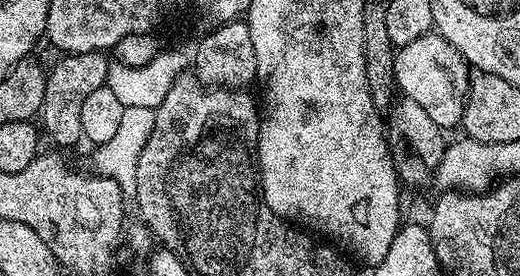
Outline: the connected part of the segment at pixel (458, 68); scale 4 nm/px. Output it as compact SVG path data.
M431 31L401 46L395 52L395 58L395 86L399 94L410 101L418 101L418 105L430 113L434 125L459 128L464 122L464 100L468 98L470 78L470 68L462 53L458 53L458 49L454 49L439 32Z

